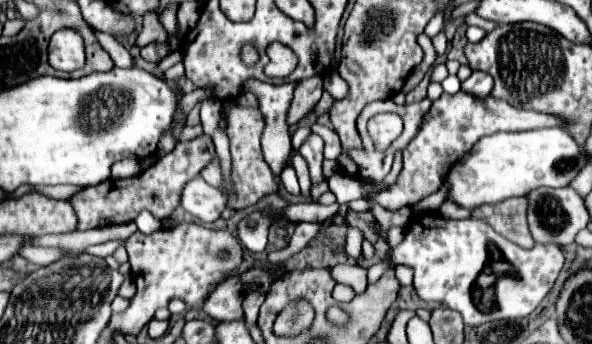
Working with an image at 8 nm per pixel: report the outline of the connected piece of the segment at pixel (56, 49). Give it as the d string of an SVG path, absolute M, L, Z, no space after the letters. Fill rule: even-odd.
M72 27L58 29L50 39L48 61L54 69L66 73L82 69L86 65L86 53L80 33L76 33Z

